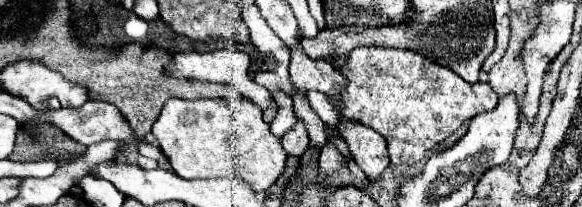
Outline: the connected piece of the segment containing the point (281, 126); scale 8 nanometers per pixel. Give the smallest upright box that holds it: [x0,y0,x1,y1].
[270,91,295,139]

